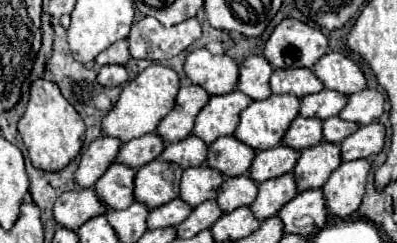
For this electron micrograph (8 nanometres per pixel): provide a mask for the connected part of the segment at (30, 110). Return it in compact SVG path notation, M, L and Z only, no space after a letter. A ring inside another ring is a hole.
M43 77L31 83L27 109L17 123L17 129L31 157L31 163L35 167L41 167L43 171L59 171L69 161L73 161L81 151L85 137L85 123L75 111L75 107L61 95L57 83Z

